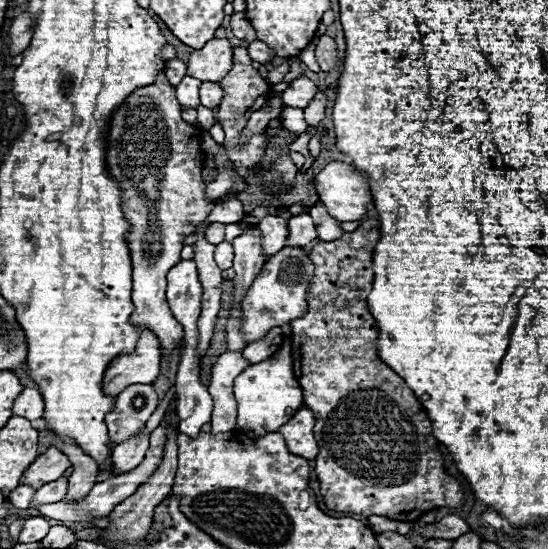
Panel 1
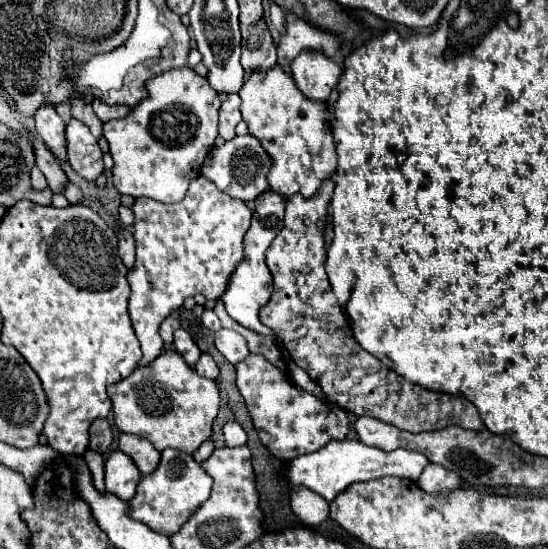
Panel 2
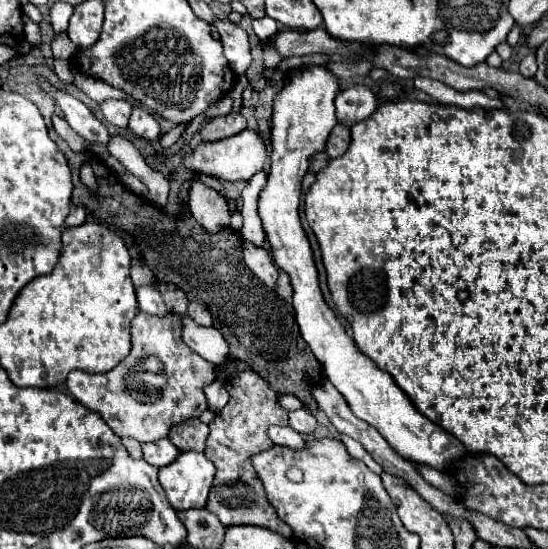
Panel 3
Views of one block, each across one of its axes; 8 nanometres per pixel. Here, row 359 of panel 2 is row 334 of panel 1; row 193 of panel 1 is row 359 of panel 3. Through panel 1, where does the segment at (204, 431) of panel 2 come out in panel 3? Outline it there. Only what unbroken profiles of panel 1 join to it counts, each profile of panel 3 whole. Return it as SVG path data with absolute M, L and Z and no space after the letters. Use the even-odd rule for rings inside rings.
M138 312L132 320L130 334L132 334L132 350L116 368L112 368L106 374L70 372L66 378L66 386L80 404L84 404L94 412L100 412L106 424L120 438L130 436L142 444L158 442L168 436L174 424L186 422L190 418L198 418L208 408L202 388L204 384L208 386L216 380L216 366L206 362L202 356L198 356L194 350L186 346L186 342L182 340L182 318L172 312L166 316L150 316L150 314Z

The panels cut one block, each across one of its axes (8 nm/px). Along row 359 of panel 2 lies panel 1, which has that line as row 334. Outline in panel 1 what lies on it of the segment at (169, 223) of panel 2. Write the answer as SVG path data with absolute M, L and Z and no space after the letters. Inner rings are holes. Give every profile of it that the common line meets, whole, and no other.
M144 328L130 356L122 356L110 364L104 376L104 392L118 396L132 384L152 384L160 372L160 340L152 330Z

